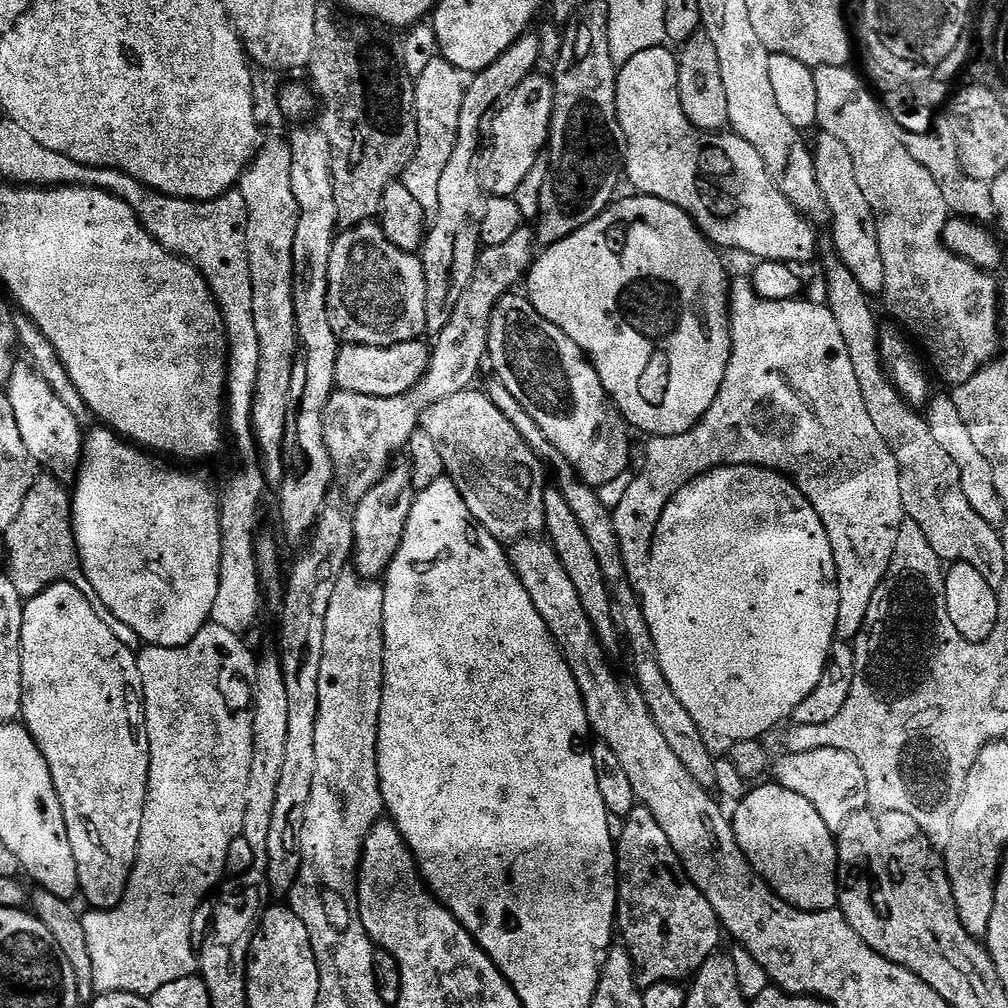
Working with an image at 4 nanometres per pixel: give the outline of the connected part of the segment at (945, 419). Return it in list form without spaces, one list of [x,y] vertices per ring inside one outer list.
[[[933,395],[926,408],[926,419],[930,434],[938,438],[938,446],[942,446],[942,450],[946,450],[946,454],[954,458],[954,466],[958,466],[958,474],[962,478],[962,494],[966,494],[966,502],[970,502],[970,506],[974,506],[977,514],[986,518],[988,524],[1000,526],[1004,520],[1006,505],[998,494],[998,486],[994,486],[994,470],[986,454],[978,450],[978,442],[974,442],[970,430],[966,430],[966,422],[962,422],[962,414],[958,414],[958,406],[954,406],[951,395]]]

